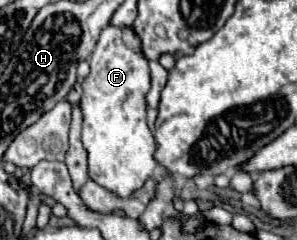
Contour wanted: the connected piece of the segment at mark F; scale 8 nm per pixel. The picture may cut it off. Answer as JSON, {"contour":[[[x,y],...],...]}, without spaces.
{"contour":[[[105,26],[89,58],[91,72],[81,80],[83,146],[89,152],[89,176],[117,196],[131,196],[157,168],[155,138],[147,126],[145,94],[151,86],[149,60],[141,52],[141,40],[133,28]]]}

